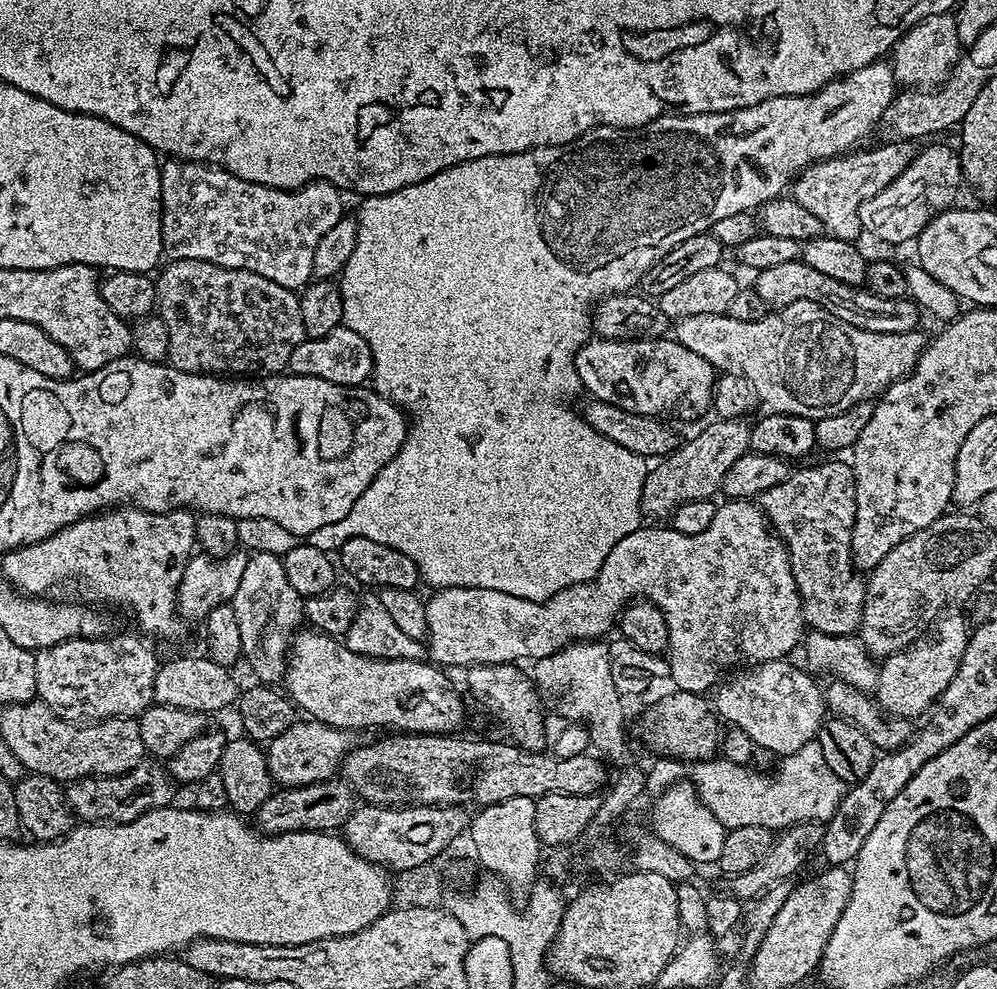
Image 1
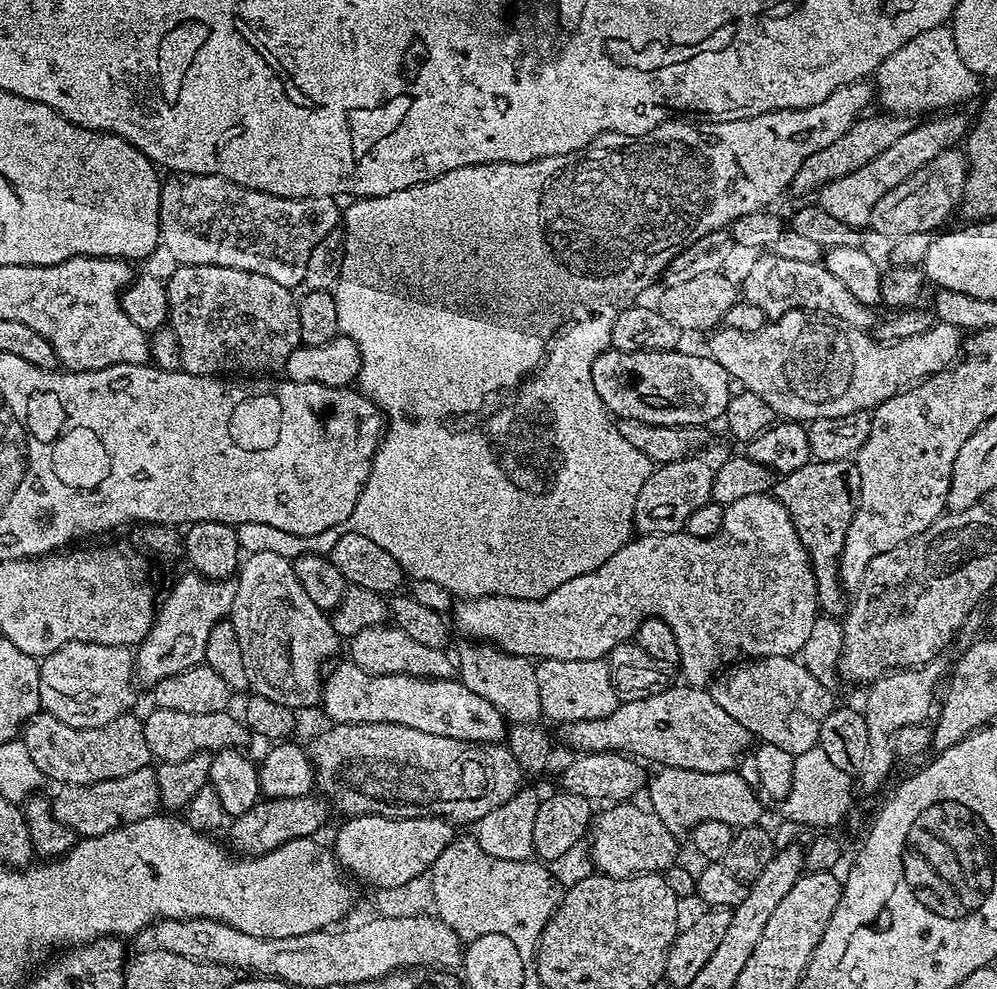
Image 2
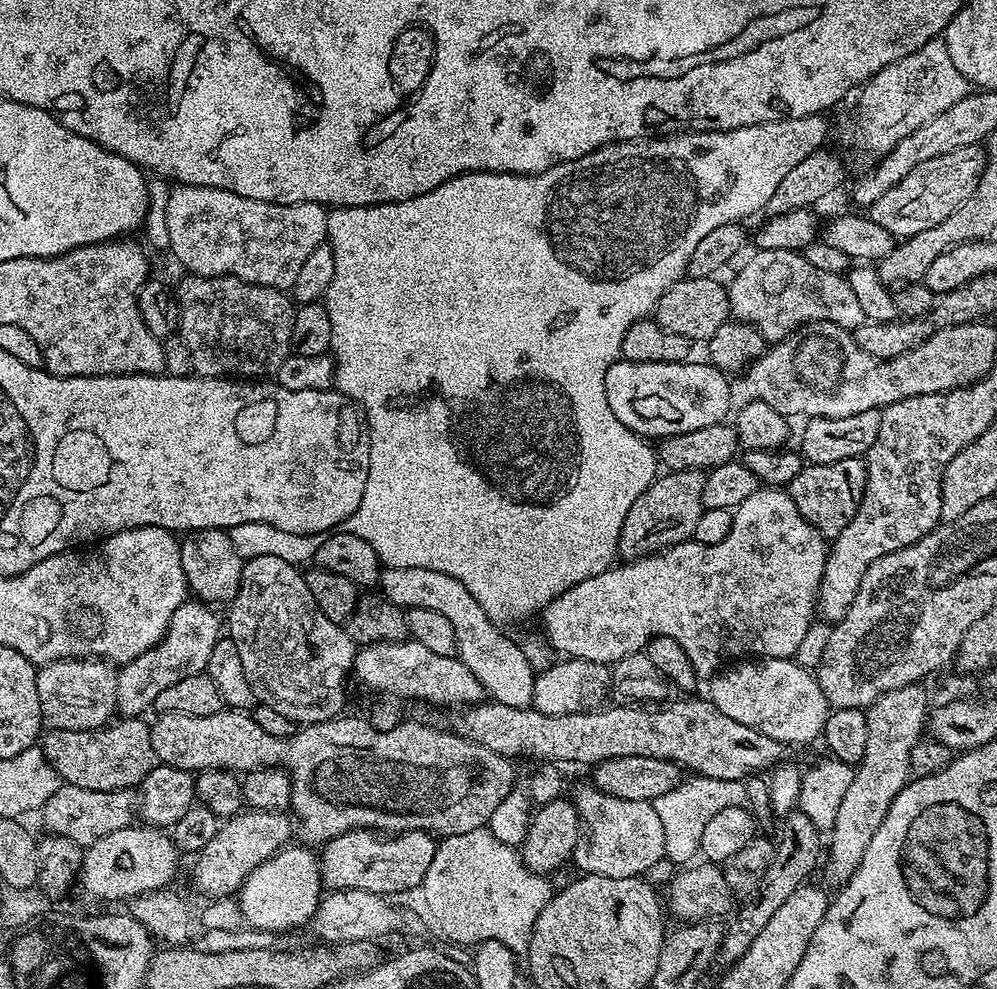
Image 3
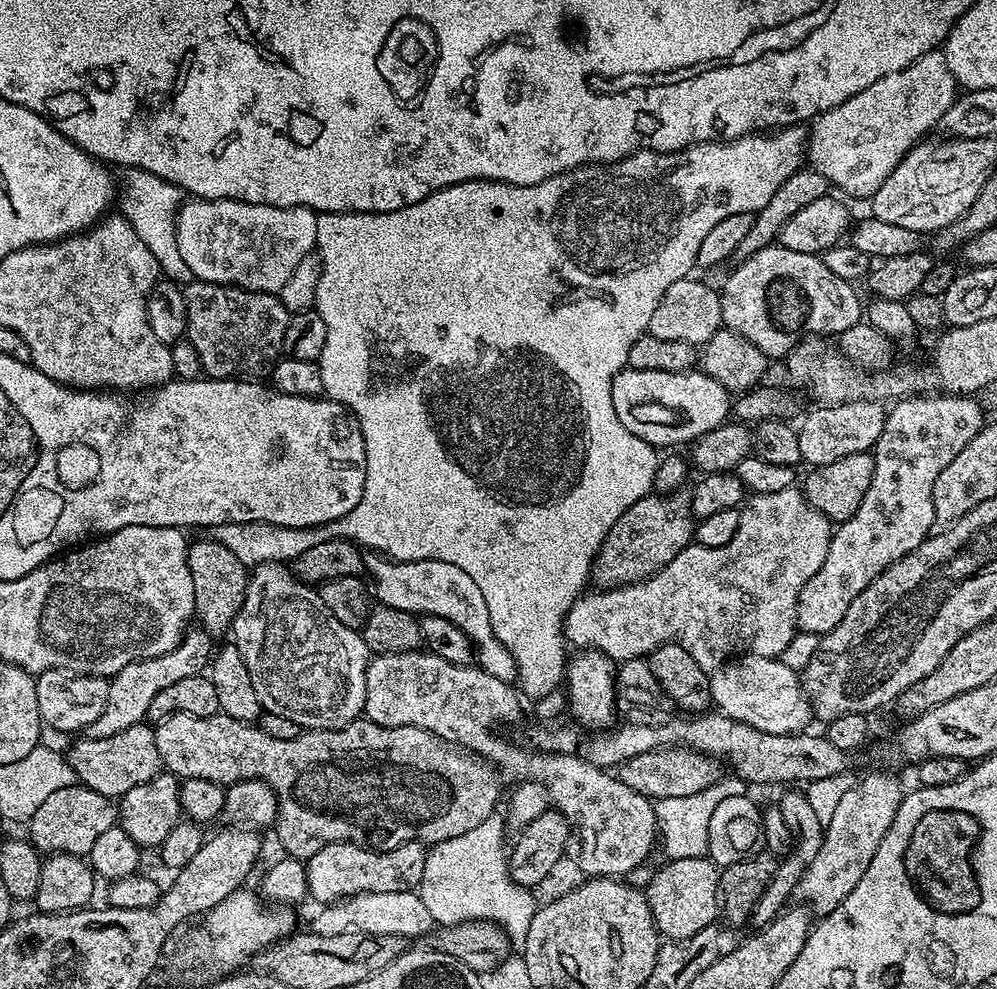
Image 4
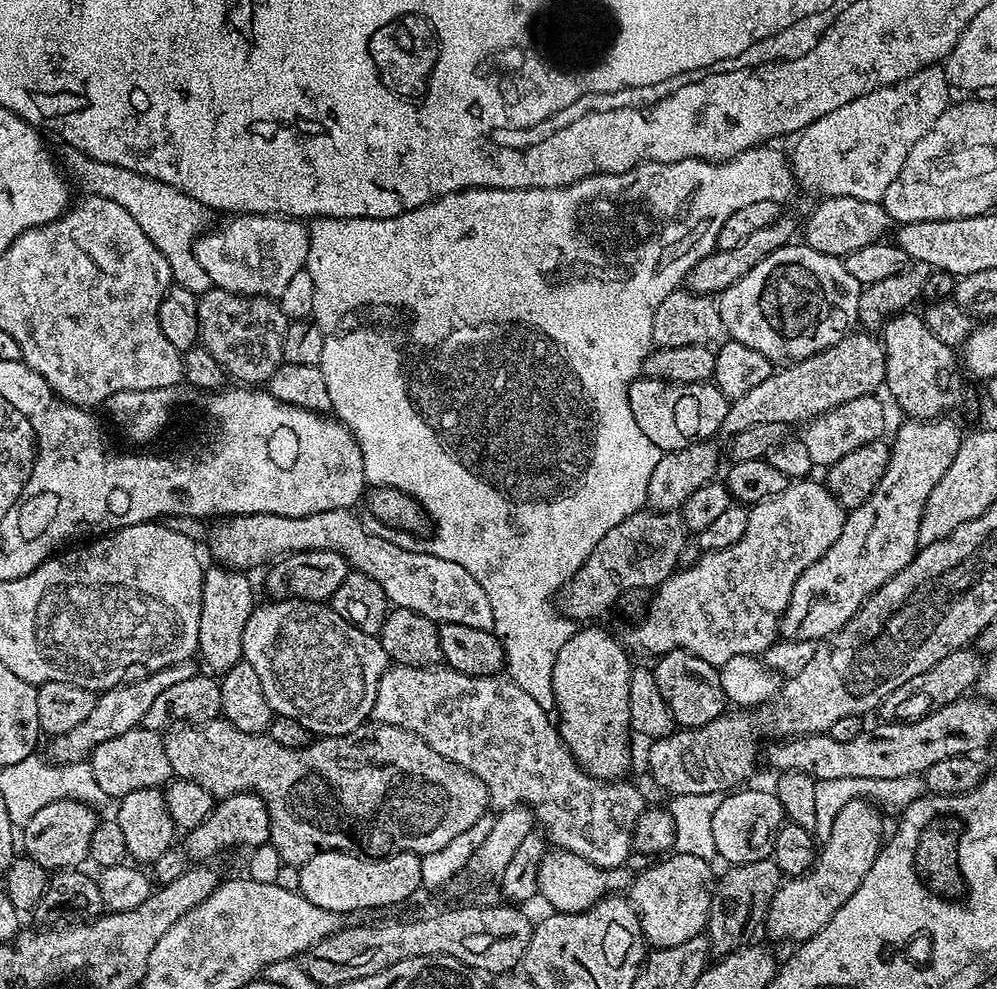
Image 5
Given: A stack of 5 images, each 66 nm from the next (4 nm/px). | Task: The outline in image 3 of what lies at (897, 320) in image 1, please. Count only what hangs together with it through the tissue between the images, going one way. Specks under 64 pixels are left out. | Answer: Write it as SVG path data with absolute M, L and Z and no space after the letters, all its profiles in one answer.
M757 251L727 285L728 311L737 321L752 324L765 341L784 340L798 328L814 320L829 320L853 330L865 323L854 291L843 275L815 269L800 252Z

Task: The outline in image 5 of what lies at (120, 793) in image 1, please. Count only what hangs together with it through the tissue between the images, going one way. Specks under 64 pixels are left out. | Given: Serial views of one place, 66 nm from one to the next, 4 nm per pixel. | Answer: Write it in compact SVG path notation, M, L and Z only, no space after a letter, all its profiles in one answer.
M55 800L50 806L42 806L30 822L22 828L23 851L38 866L47 868L49 873L65 868L80 868L83 860L89 859L92 850L94 830L98 823L97 809L77 800Z

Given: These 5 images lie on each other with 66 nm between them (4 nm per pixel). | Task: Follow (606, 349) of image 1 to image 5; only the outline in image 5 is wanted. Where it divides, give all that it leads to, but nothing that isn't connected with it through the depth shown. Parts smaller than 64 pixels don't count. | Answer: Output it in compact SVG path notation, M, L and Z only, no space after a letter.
M637 378L628 385L628 401L630 414L634 414L634 422L638 422L642 434L658 446L661 453L682 451L684 447L693 446L694 443L711 441L721 431L723 418L729 406L729 399L722 395L712 382L702 384L671 384L665 380L649 380Z

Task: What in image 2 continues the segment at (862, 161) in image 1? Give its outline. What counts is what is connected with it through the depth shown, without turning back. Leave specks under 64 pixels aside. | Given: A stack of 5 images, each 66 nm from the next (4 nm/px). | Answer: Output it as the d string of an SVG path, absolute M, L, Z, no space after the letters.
M956 110L951 114L938 114L927 119L930 121L926 124L917 123L910 130L910 134L902 134L898 142L886 146L886 150L882 150L874 159L866 162L866 166L858 166L858 170L825 184L818 193L819 207L824 208L834 218L838 218L838 222L846 222L846 226L861 230L867 229L872 223L874 206L882 202L882 198L886 198L890 190L906 182L906 178L922 170L922 166L938 158L938 154L955 149L956 143L959 140L961 143L967 137L970 120L967 120L960 112L963 111Z

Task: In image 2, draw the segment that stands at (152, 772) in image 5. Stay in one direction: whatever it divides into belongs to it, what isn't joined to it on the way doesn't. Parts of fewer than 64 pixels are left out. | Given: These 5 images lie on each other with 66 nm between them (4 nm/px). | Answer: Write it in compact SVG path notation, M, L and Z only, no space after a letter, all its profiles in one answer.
M41 711L32 717L22 729L22 742L26 746L26 754L30 754L34 766L42 770L42 774L49 780L56 780L61 784L93 784L103 780L122 778L126 774L134 774L134 770L142 770L153 763L150 746L146 746L143 719L138 715L125 714L114 718L114 722L106 722L106 726L97 728L75 728L66 726L49 712Z

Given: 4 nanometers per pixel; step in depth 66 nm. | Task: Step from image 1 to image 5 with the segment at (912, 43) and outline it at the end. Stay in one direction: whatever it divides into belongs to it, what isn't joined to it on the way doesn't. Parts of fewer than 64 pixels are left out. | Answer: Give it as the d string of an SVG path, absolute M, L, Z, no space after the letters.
M933 66L915 72L897 84L887 84L884 88L876 88L870 94L862 94L862 98L854 98L854 102L846 102L846 106L838 106L838 110L830 110L830 114L822 114L810 126L795 137L796 145L790 151L792 179L808 192L817 192L817 197L858 198L866 202L883 201L886 186L898 178L910 150L914 150L914 142L938 122L938 118L950 106L948 100L950 85L943 67Z

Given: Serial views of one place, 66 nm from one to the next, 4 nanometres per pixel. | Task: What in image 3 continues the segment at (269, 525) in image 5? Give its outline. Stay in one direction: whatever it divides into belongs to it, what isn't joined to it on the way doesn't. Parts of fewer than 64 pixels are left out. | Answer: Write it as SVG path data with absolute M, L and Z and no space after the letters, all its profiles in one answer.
M385 567L380 574L379 587L382 595L400 608L438 610L438 614L446 614L446 618L450 618L450 626L454 626L458 658L467 666L470 674L478 678L485 693L495 703L515 708L531 705L536 672L525 649L520 644L516 645L504 633L507 631L502 630L501 625L492 623L486 610L478 606L474 594L470 594L470 590L466 590L458 578L450 578L450 574L438 574L438 570Z

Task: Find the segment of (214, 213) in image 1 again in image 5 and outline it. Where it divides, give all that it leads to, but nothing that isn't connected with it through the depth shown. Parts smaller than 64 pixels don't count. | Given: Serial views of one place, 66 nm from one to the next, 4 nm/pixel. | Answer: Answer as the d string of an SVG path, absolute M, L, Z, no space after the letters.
M253 212L232 214L217 232L205 231L197 236L192 253L198 258L198 266L206 270L213 286L239 296L267 296L279 298L286 290L290 278L298 274L308 263L308 230L299 219L287 216L259 216Z

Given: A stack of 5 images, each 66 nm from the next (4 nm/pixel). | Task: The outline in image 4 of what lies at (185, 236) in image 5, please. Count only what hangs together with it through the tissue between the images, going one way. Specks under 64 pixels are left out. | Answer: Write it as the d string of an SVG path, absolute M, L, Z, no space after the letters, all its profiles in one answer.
M124 168L124 189L119 189L118 202L122 204L122 214L134 226L134 234L150 246L150 254L158 258L161 273L167 279L177 282L188 282L193 279L186 262L182 262L182 254L178 254L178 238L176 237L176 213L180 211L182 193L178 186L158 178L141 168Z

